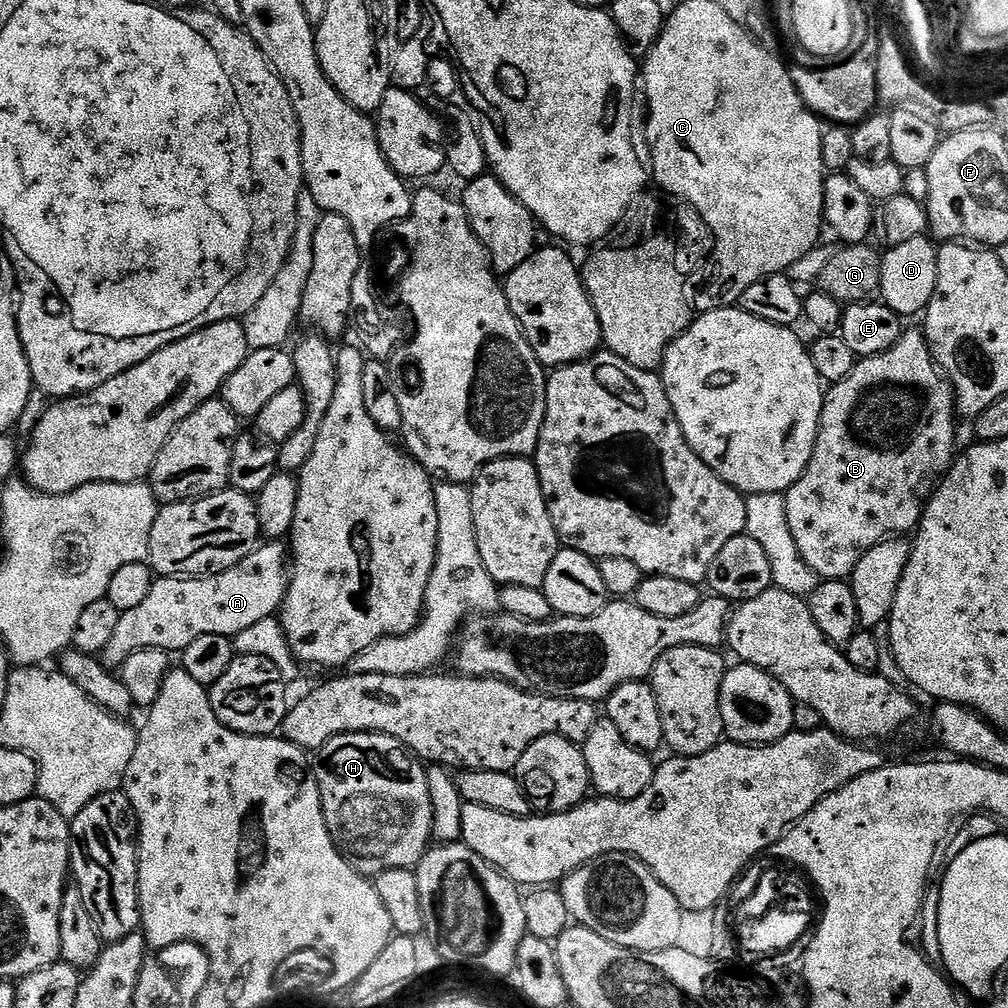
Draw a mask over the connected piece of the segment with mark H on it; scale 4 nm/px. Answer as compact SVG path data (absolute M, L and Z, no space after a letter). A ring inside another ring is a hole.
M381 732L342 734L318 750L320 769L315 769L320 784L322 810L334 846L358 874L375 878L386 870L415 869L432 840L430 790L426 787L426 768L403 744Z

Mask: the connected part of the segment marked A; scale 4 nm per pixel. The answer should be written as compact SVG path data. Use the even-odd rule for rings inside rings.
M280 542L261 543L249 556L242 558L242 562L213 576L157 579L142 606L120 613L118 627L102 653L103 663L116 670L138 650L157 648L169 654L180 654L190 642L206 634L234 638L242 630L250 630L254 622L262 622L279 613L288 592L289 579L290 552Z

